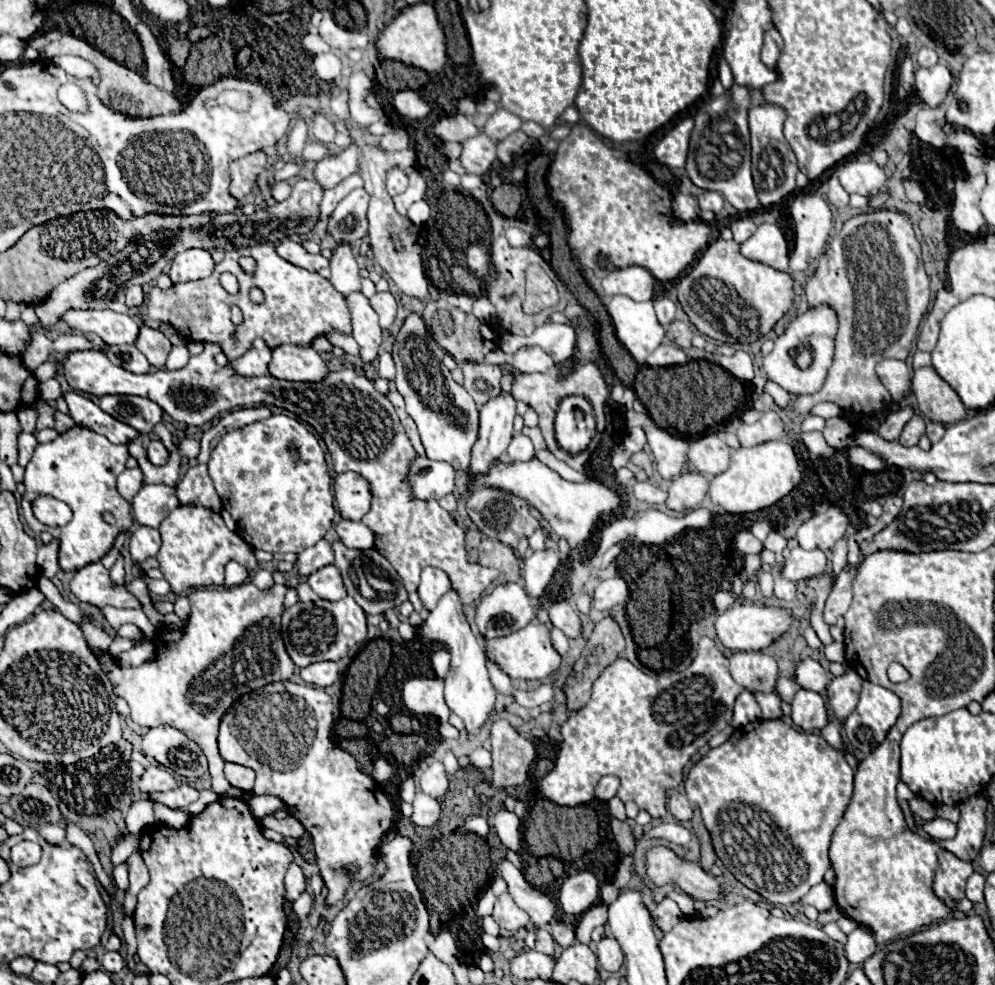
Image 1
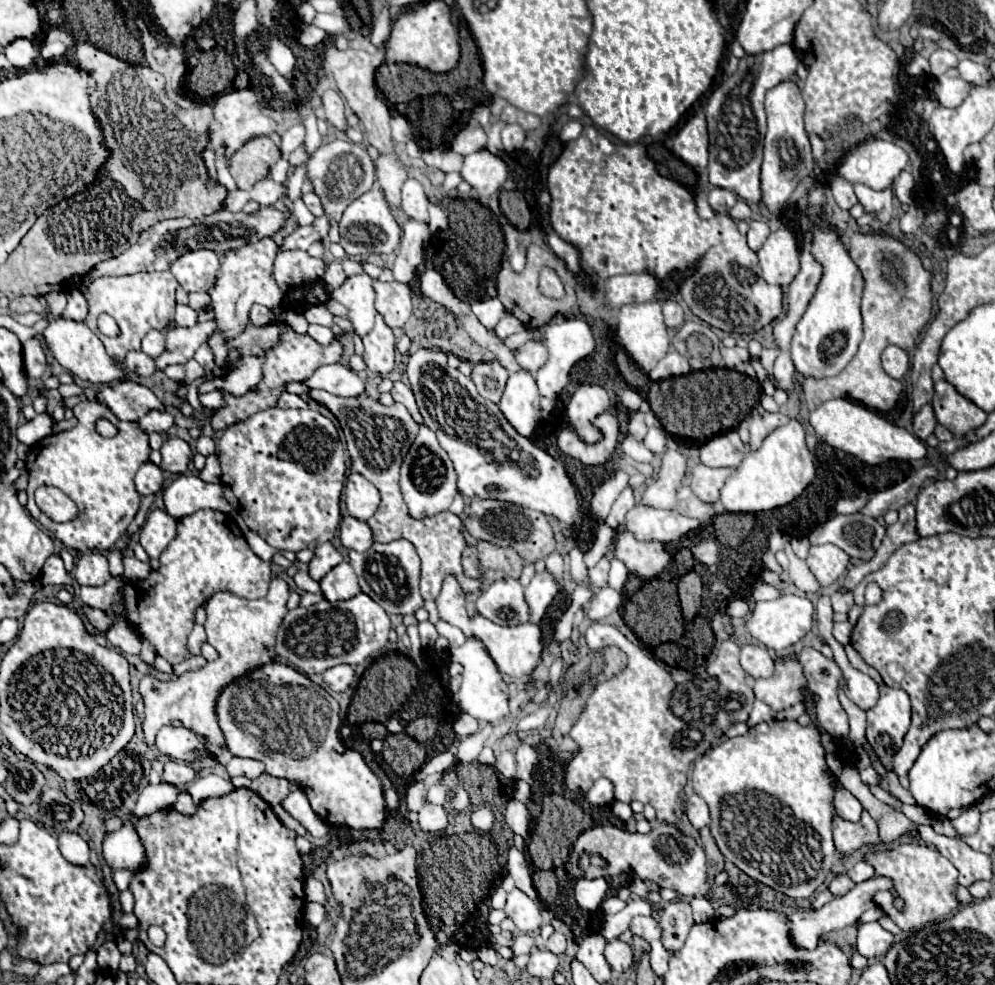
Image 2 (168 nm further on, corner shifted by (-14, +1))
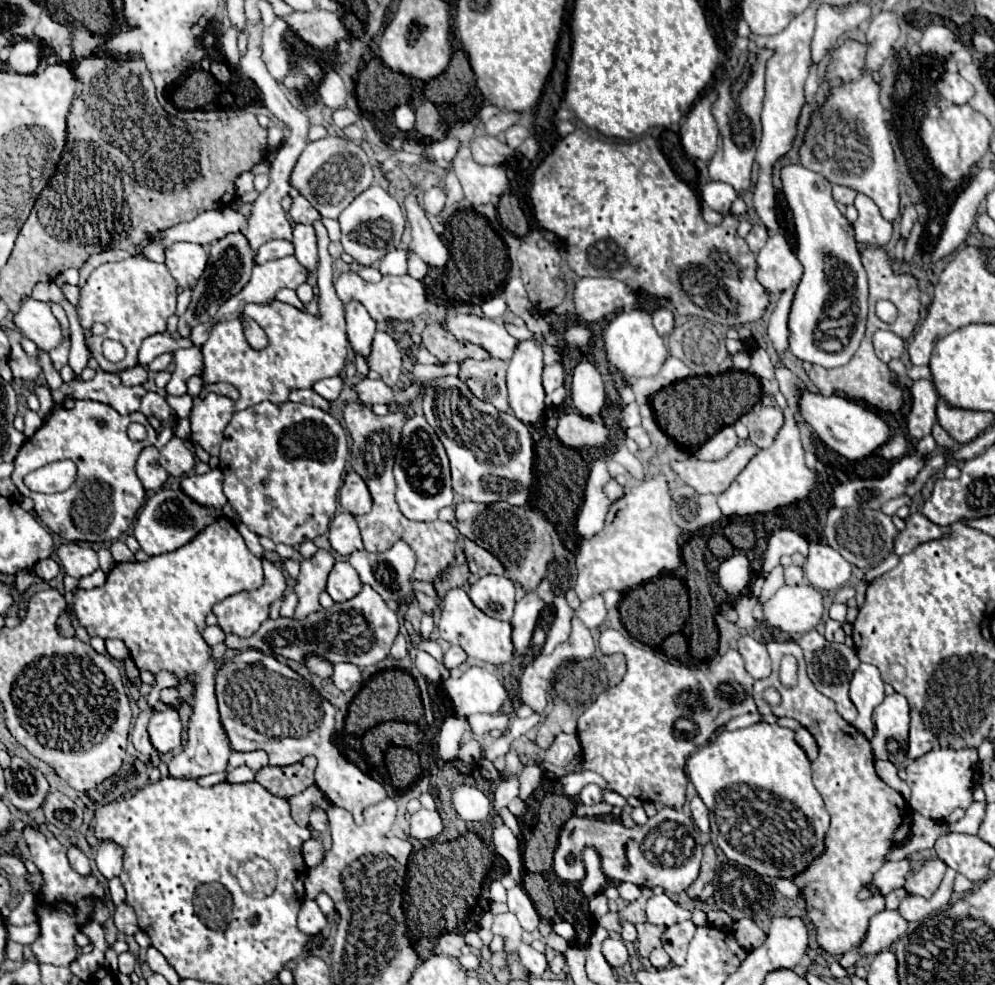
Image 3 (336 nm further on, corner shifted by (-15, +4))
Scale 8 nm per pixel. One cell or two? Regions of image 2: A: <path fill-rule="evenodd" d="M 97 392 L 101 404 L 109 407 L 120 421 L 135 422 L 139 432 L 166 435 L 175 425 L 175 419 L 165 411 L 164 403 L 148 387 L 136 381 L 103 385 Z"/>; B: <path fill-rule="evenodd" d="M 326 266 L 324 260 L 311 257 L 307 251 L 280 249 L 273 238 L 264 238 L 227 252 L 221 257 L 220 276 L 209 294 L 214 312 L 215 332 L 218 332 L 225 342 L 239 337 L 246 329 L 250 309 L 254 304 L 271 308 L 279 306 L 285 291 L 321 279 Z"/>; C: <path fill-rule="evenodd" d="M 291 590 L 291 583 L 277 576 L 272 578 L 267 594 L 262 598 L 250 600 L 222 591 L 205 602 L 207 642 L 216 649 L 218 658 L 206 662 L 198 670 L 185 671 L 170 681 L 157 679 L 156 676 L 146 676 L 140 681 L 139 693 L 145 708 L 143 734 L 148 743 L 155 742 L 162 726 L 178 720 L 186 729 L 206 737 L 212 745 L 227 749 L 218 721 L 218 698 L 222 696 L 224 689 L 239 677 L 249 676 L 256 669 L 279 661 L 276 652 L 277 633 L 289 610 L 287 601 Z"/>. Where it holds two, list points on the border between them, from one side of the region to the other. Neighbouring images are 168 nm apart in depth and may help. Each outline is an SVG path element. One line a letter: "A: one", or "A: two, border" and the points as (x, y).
A: two, border (165, 411), (147, 412), (135, 422)
B: two, border (280, 249), (273, 261), (272, 275), (277, 285), (284, 292)
C: one

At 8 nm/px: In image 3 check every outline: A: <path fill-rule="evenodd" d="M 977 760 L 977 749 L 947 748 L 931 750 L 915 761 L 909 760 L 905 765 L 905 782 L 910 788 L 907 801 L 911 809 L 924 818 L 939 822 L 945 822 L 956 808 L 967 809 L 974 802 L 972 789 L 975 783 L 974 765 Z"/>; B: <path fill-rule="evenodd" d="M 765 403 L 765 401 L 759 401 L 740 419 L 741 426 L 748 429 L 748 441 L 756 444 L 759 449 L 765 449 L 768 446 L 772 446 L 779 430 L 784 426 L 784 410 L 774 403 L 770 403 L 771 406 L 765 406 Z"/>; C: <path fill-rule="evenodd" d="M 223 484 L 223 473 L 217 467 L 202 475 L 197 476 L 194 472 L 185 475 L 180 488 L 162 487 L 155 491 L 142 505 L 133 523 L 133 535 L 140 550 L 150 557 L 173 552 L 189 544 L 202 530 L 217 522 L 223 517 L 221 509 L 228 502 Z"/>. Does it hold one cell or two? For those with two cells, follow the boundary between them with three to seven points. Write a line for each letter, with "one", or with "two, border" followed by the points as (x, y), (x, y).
A: one
B: one
C: two, border (179, 489), (182, 489), (203, 505), (220, 509)

